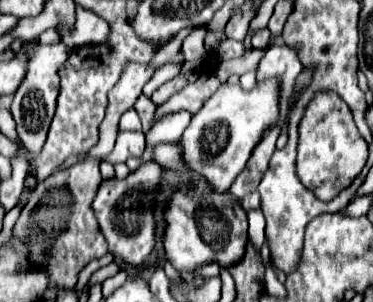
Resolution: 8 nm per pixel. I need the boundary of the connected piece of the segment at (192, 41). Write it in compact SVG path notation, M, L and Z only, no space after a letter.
M195 27L195 29L185 37L183 47L181 47L183 57L185 57L185 63L203 63L205 53L207 53L207 51L205 51L205 43L203 43L205 33L207 33L205 27Z

